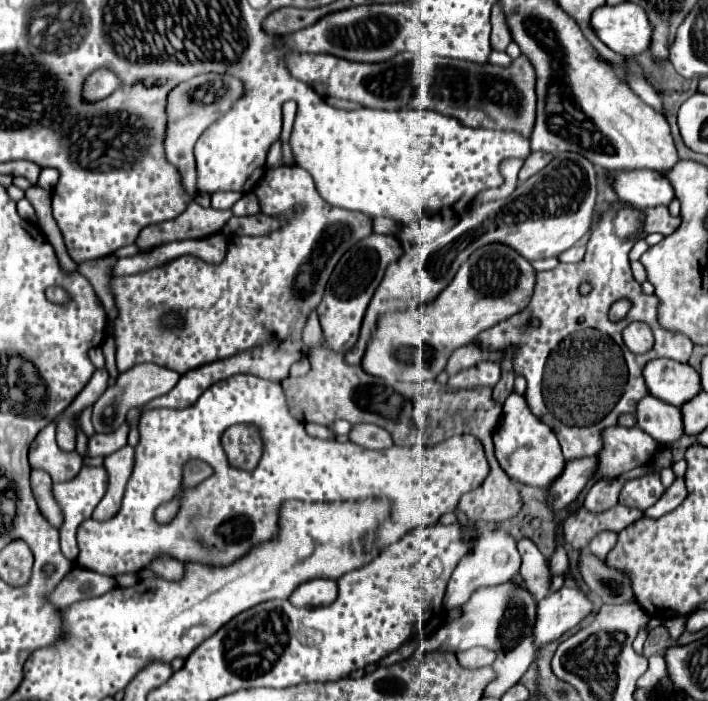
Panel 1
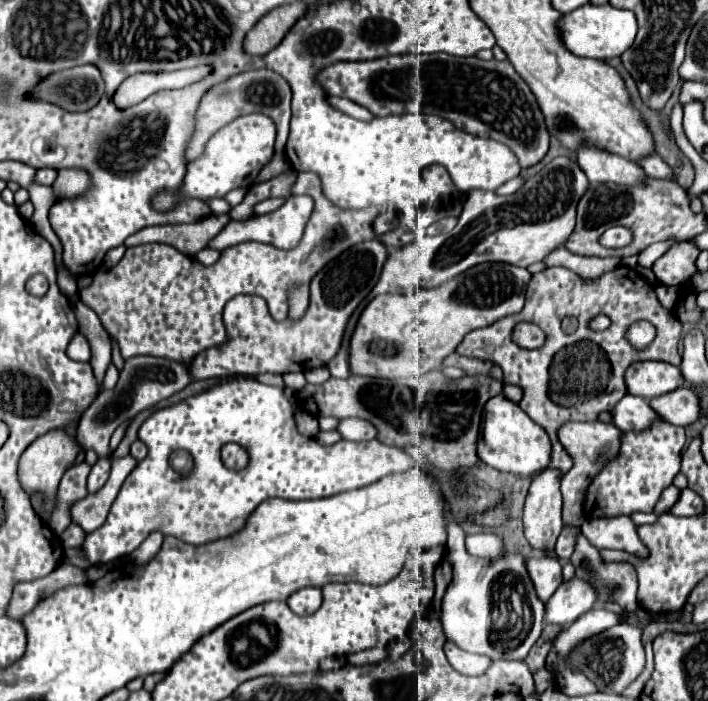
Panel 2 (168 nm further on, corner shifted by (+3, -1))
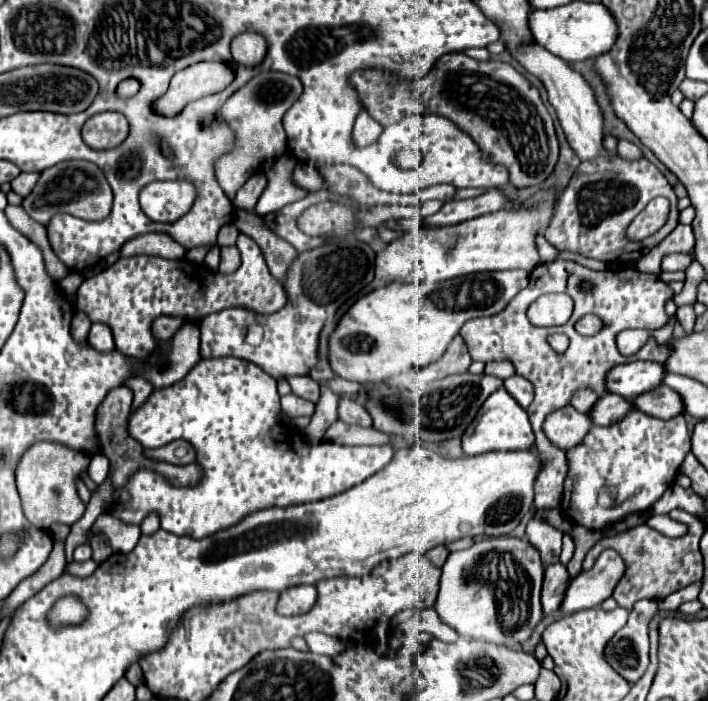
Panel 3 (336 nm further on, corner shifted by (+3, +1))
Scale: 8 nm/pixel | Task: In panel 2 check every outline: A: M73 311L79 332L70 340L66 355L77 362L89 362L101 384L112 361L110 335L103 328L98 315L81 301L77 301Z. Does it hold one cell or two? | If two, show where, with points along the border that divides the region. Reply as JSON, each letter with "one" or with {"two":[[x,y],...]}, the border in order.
{"A":{"two":[[79,331],[89,346],[89,361]]}}

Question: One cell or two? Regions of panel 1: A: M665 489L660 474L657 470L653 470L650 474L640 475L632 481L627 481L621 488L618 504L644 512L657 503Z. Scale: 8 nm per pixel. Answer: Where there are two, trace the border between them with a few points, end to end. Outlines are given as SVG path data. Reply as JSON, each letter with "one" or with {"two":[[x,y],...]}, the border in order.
{"A":"one"}

